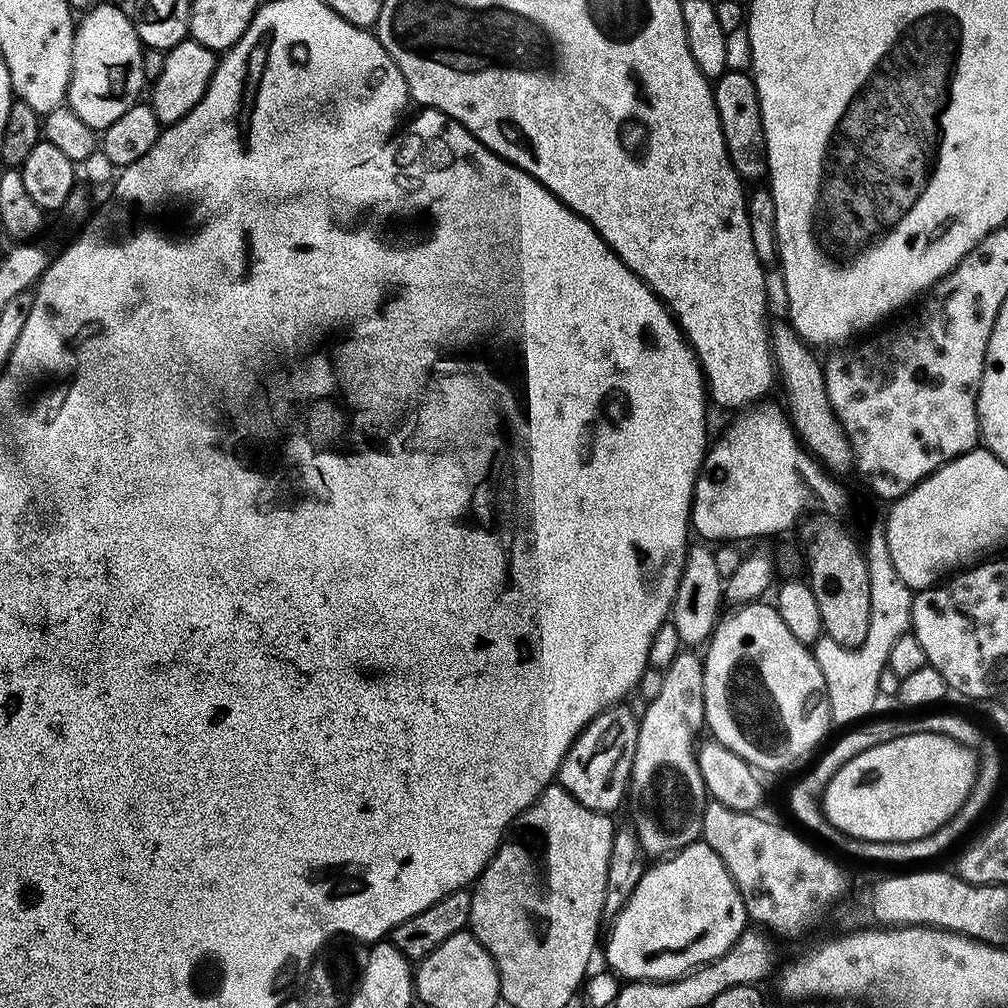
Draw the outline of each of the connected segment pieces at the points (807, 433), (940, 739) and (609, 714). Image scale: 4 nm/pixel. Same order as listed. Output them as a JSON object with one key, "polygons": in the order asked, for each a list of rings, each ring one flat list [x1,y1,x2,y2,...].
{"polygons":[[[776,323,771,327,772,353,779,379,784,382,788,394,786,411,803,443,824,466,833,473,841,474,853,467,854,453,844,427,841,426,836,411,826,390,826,378,821,357,816,357,811,347,799,332,789,323]],[[919,732,918,734,910,734,902,738,894,738,882,742,882,746,870,746,866,750,862,750,862,754,858,754,854,758,850,758,850,762,846,762,842,766,842,770,838,770,828,779,828,784,822,793,822,807,824,809,824,817,828,819,828,823,836,829,837,832,843,832,846,836,853,836,859,840,873,840,874,842,898,842,899,840,913,840,914,838,922,838,926,834,930,834,934,830,938,830,954,815,962,806,962,802,970,794,972,784,976,780,976,766,978,756,973,749,968,748,965,744,954,742,950,738,946,738,937,732]],[[613,706,599,712,576,736,560,763,558,783,582,806,595,812,615,813,615,808,629,795,631,763,638,742,638,716,625,706]]]}

